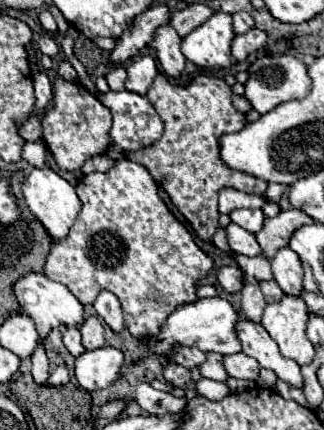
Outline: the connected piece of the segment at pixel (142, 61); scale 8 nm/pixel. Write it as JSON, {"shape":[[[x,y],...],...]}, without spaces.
{"shape":[[[151,55],[139,57],[137,61],[133,61],[133,63],[127,67],[125,89],[127,89],[127,91],[141,93],[141,95],[147,95],[147,89],[151,87],[155,75],[157,75],[155,59],[153,59]]]}

